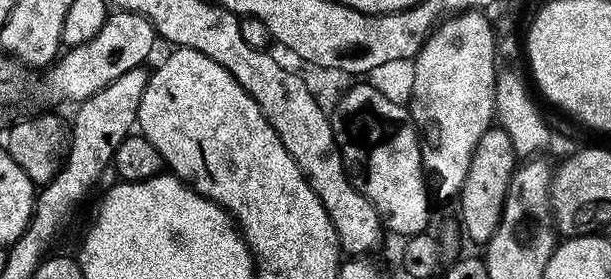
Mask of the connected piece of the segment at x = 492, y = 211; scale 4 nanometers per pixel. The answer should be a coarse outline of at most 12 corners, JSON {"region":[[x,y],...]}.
{"region":[[502,128],[477,140],[457,196],[462,233],[479,248],[497,232],[513,141]]}

